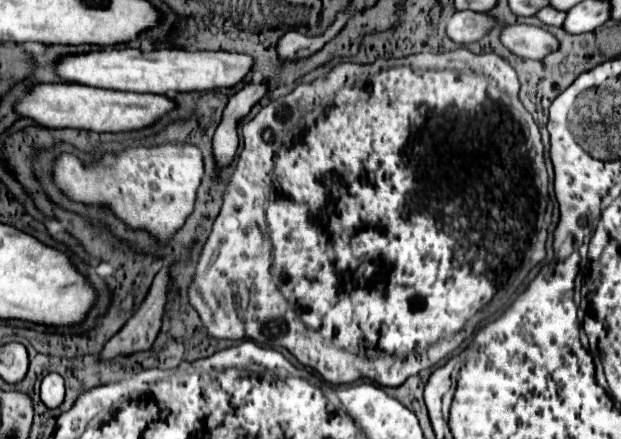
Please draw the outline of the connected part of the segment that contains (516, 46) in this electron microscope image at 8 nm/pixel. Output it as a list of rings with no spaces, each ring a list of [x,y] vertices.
[[[526,24],[504,26],[500,42],[516,56],[536,58],[536,60],[544,58],[548,52],[554,52],[558,48],[558,40],[550,32]]]

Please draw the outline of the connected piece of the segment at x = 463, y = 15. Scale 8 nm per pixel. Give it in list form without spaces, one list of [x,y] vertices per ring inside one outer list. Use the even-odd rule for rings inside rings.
[[[472,10],[456,12],[446,24],[446,36],[458,44],[470,44],[480,40],[490,30],[492,24],[494,20],[486,14],[472,12]]]

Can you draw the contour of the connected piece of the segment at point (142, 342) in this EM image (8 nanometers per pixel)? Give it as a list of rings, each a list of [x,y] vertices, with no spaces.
[[[162,268],[156,274],[152,288],[148,290],[140,308],[132,314],[132,318],[124,324],[124,328],[106,342],[102,350],[102,358],[110,360],[118,354],[132,354],[132,352],[148,350],[154,344],[158,330],[160,330],[168,284],[170,284],[168,268]]]

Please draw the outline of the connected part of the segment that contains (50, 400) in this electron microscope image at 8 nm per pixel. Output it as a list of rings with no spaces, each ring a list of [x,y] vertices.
[[[48,374],[40,386],[40,398],[48,408],[58,408],[64,402],[64,380],[60,374]]]

